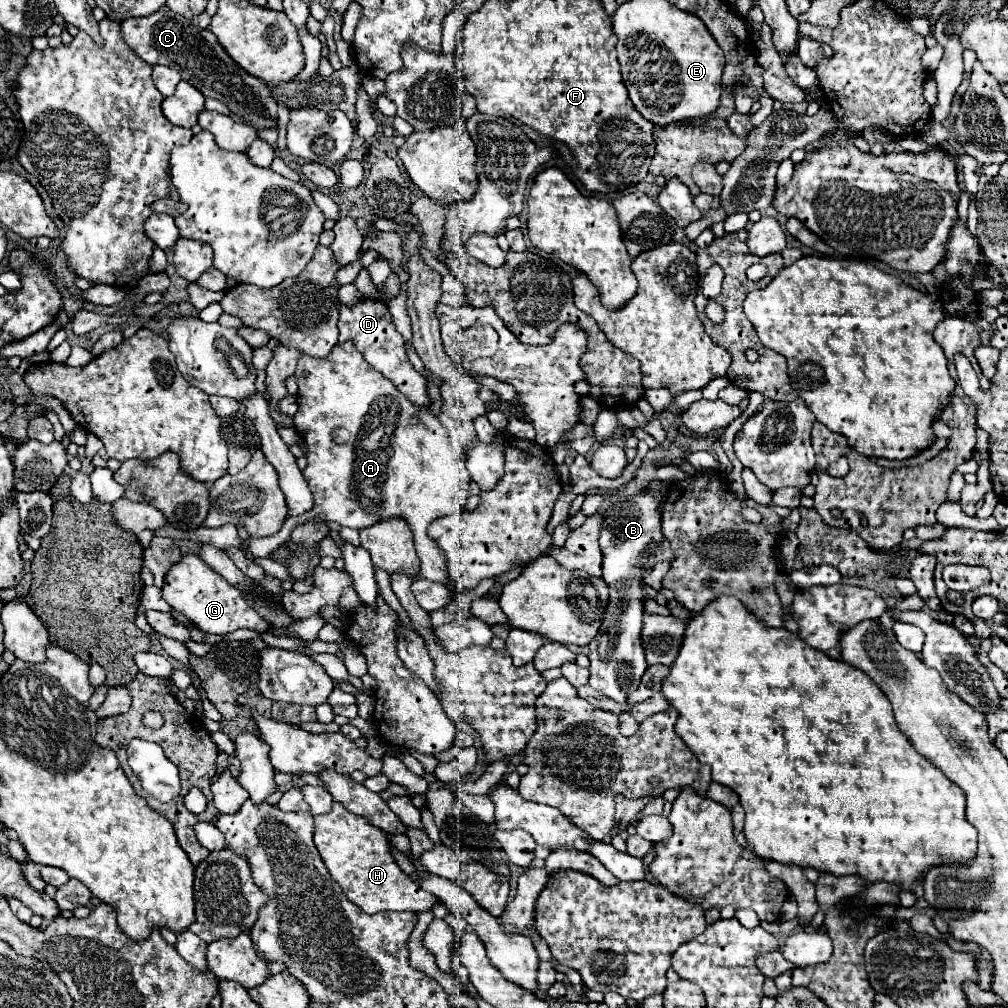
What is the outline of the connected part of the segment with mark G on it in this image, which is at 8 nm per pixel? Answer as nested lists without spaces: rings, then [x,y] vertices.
[[[184,556],[180,564],[174,564],[166,578],[162,588],[164,600],[178,612],[182,612],[196,628],[208,632],[208,634],[228,634],[238,628],[248,628],[254,632],[266,632],[268,624],[256,616],[252,606],[244,600],[240,590],[232,584],[228,584],[222,576],[218,576],[202,558],[198,556]]]

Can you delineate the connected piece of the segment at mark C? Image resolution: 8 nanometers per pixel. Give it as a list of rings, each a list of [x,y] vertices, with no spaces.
[[[166,6],[154,12],[146,18],[128,18],[122,24],[122,36],[124,42],[148,64],[162,64],[168,68],[176,68],[182,76],[182,80],[190,82],[194,88],[198,88],[206,98],[216,98],[224,106],[228,106],[230,112],[238,114],[246,120],[246,124],[254,128],[272,128],[278,130],[278,116],[276,116],[276,100],[272,98],[270,88],[244,72],[232,58],[228,58],[226,50],[220,46],[216,36],[210,30],[196,28],[188,18],[174,14]]]

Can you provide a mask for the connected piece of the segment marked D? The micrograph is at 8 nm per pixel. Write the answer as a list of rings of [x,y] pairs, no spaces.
[[[362,298],[358,304],[354,306],[340,306],[340,316],[338,316],[338,342],[346,342],[352,340],[356,350],[364,356],[364,360],[378,370],[380,374],[384,374],[412,404],[416,406],[430,406],[430,396],[428,396],[428,382],[424,380],[424,376],[420,376],[408,356],[406,356],[406,346],[404,340],[400,336],[400,332],[396,332],[392,316],[388,312],[388,306],[380,300],[370,300],[370,298]]]

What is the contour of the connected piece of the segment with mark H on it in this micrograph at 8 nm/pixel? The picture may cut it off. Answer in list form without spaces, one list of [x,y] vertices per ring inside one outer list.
[[[334,802],[332,812],[324,816],[314,816],[314,844],[330,876],[340,884],[346,898],[366,914],[376,914],[384,910],[408,910],[414,914],[430,912],[432,906],[438,902],[436,896],[424,892],[418,882],[414,882],[398,868],[390,852],[388,834],[366,822],[368,820],[350,814],[338,802]]]

